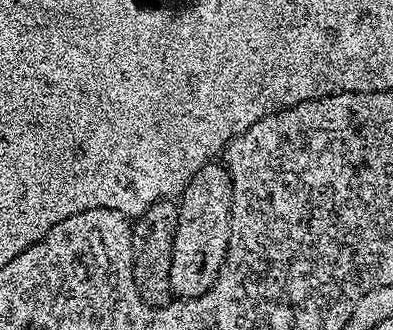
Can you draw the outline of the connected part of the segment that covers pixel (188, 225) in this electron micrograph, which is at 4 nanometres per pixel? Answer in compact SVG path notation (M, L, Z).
M210 161L199 168L180 192L179 206L170 285L174 292L188 297L208 291L225 264L233 220L233 176L229 167Z

